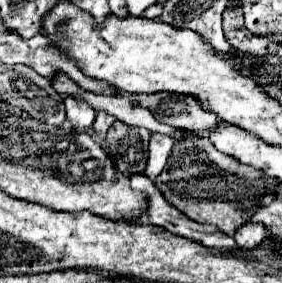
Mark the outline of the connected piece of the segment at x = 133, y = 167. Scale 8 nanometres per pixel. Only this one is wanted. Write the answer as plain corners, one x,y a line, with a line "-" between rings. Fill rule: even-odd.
115,121
109,127
105,137
109,145
109,155
117,167
117,171
125,173
143,173
147,165
147,145
149,131
141,127
129,127
121,121

